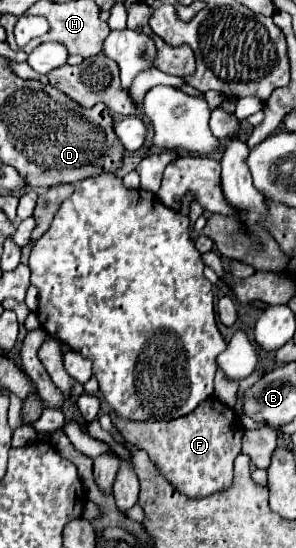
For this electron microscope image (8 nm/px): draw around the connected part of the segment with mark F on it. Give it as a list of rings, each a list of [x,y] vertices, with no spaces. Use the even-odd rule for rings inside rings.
[[[209,397],[187,417],[171,421],[123,421],[115,415],[115,411],[109,411],[109,415],[123,439],[147,451],[151,461],[155,461],[161,473],[181,493],[189,497],[207,497],[231,485],[233,459],[241,453],[243,427],[237,415],[217,397]]]

